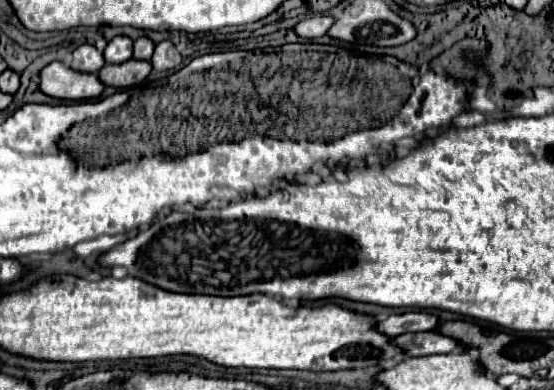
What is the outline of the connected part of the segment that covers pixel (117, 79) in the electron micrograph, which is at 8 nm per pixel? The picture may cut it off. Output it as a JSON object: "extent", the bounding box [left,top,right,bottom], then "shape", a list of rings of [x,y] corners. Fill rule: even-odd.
{"extent":[98,58,152,88],"shape":[[[130,58],[122,64],[106,64],[98,76],[106,86],[114,86],[114,88],[132,88],[142,84],[148,74],[152,72],[152,64],[146,60],[136,60]]]}

